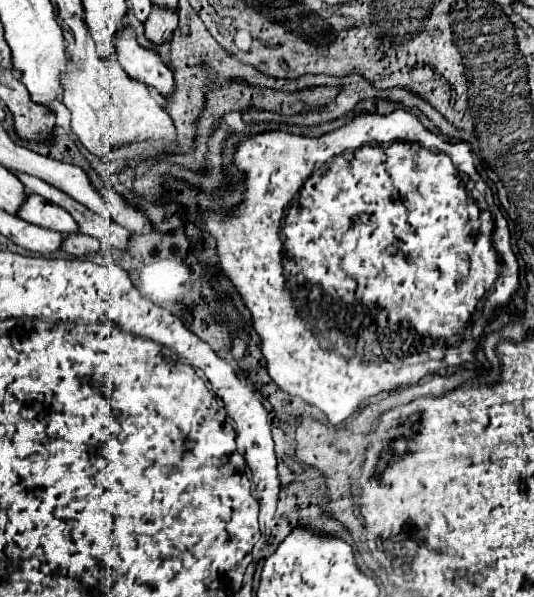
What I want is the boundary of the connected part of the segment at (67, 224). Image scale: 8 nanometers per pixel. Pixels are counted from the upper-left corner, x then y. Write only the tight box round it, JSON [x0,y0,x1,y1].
[16,193,78,233]

